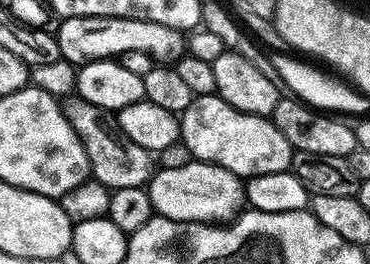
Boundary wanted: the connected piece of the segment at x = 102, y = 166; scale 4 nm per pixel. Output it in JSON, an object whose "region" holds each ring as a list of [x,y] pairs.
{"region":[[[78,97],[64,98],[61,106],[65,117],[79,135],[79,140],[91,166],[91,175],[97,182],[116,191],[117,189],[142,187],[150,180],[153,174],[152,152],[141,149],[137,141],[129,141],[125,129],[121,129],[116,112],[100,111],[94,104]]]}

